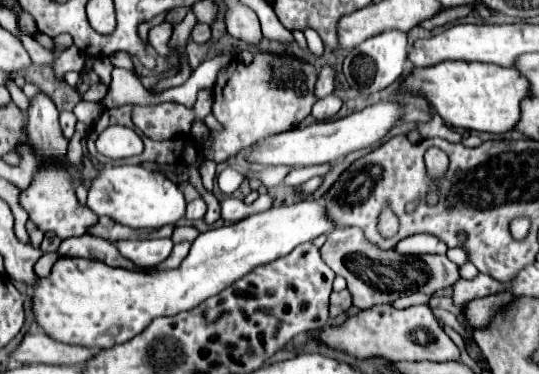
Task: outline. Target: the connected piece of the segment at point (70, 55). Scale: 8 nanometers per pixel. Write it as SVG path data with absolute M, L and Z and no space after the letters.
M72 45L57 55L57 59L53 61L53 71L55 71L55 79L57 81L63 81L65 73L69 71L78 70L78 68L83 68L85 64L85 55L79 51L79 49Z

